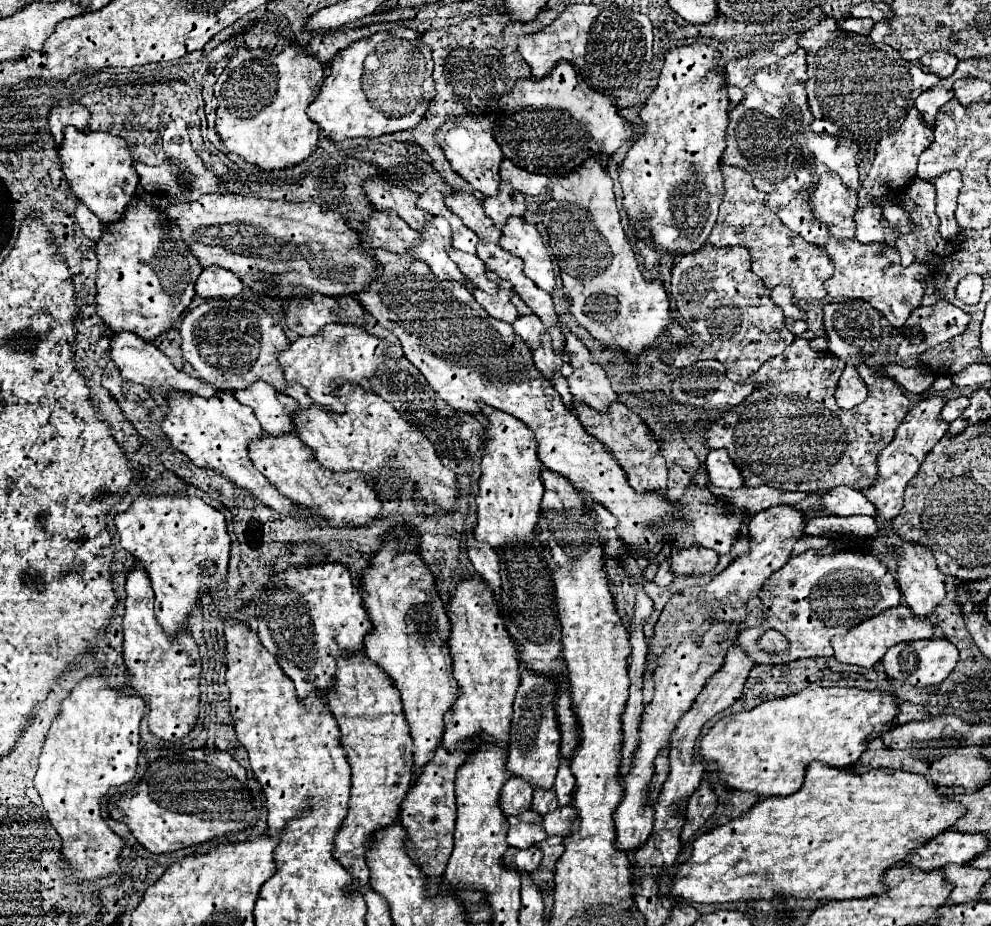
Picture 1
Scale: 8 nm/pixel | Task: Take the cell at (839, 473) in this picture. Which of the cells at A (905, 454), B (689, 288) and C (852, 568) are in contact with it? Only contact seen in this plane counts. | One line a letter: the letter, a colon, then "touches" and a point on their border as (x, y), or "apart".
A: touches (883, 449)
B: touches (772, 357)
C: apart

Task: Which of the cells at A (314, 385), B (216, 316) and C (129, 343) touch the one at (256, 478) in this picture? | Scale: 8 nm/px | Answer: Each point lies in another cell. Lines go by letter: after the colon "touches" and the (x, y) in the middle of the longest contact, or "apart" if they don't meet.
A: apart
B: touches (227, 390)
C: touches (194, 394)

